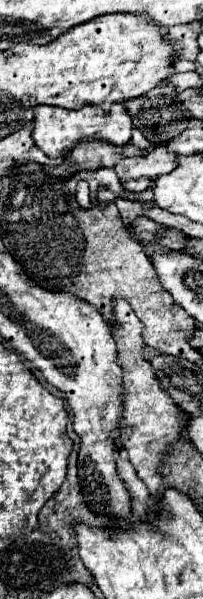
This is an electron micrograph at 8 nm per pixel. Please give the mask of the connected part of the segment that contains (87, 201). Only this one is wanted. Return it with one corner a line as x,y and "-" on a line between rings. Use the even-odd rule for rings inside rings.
80,181
76,193
75,198
77,203
83,208
89,208
91,205
91,198
90,198
90,189
89,185
86,181

